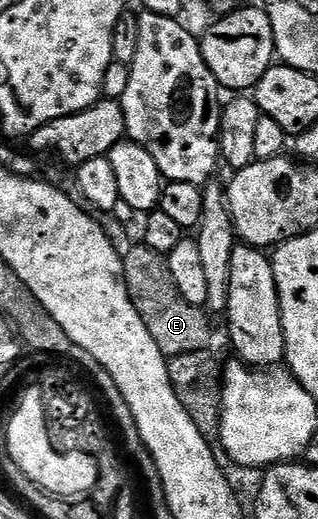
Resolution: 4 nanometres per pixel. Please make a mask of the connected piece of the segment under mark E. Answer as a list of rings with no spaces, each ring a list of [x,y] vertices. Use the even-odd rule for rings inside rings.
[[[134,246],[124,261],[131,302],[135,310],[139,310],[139,318],[143,318],[161,353],[166,358],[172,358],[193,351],[206,351],[213,340],[210,313],[204,307],[187,302],[187,298],[179,294],[179,286],[175,286],[175,278],[171,278],[168,259],[146,246]]]

